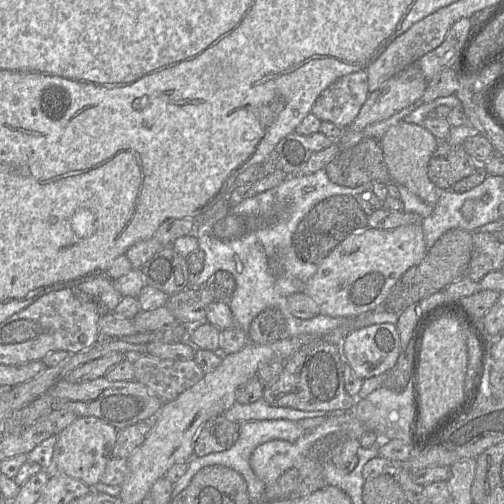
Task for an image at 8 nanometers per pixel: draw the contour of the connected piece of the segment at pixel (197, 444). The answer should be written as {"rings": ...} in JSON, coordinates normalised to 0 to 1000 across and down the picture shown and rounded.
{"rings":[[[442,823],[411,835],[393,855],[385,877],[385,905],[401,907],[419,899],[442,897],[458,889],[476,861],[476,839],[458,837]]]}

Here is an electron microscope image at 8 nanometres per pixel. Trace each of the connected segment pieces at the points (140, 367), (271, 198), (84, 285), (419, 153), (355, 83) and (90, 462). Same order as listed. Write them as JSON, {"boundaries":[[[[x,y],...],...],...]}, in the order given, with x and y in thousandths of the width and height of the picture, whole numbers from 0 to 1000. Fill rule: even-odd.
{"boundaries":[[[[270,704],[264,724],[266,754],[288,764],[323,802],[349,792],[407,744],[385,714],[345,716]]],[[[641,333],[615,347],[573,349],[563,361],[540,375],[486,395],[472,407],[450,407],[446,413],[435,417],[423,431],[401,435],[397,442],[393,442],[385,464],[393,474],[395,492],[407,502],[405,526],[399,540],[387,546],[377,544],[371,573],[395,573],[415,565],[421,558],[423,546],[433,536],[444,536],[460,544],[468,567],[452,595],[452,607],[462,625],[464,649],[478,653],[486,661],[492,661],[496,643],[508,627],[532,611],[550,613],[560,621],[565,633],[567,665],[581,671],[637,673],[643,665],[653,663],[669,651],[692,651],[692,657],[698,657],[702,653],[742,643],[776,641],[786,645],[792,623],[772,619],[764,613],[744,613],[706,631],[641,629],[641,625],[635,623],[607,635],[591,633],[587,629],[579,633],[569,601],[569,593],[575,585],[601,579],[605,563],[629,540],[631,530],[627,524],[601,520],[585,502],[579,484],[579,468],[589,454],[591,444],[635,399],[663,387],[706,391],[722,379],[738,377],[744,363],[760,361],[736,359],[704,373],[677,369],[659,361]],[[534,510],[550,510],[562,524],[562,540],[554,548],[544,548],[536,540],[532,524]]],[[[208,544],[177,548],[147,569],[147,579],[177,587],[190,601],[200,627],[224,619],[242,591]]],[[[800,238],[774,252],[756,274],[760,312],[778,361],[804,369],[859,411],[871,395],[871,377],[849,351],[849,323],[867,288],[869,278],[843,252]]],[[[726,139],[692,145],[649,173],[627,196],[617,226],[688,254],[708,232],[732,188]]],[[[153,827],[113,861],[103,903],[103,935],[151,948],[175,964],[192,960],[220,909],[232,863],[234,853],[228,847],[192,827]]]]}

